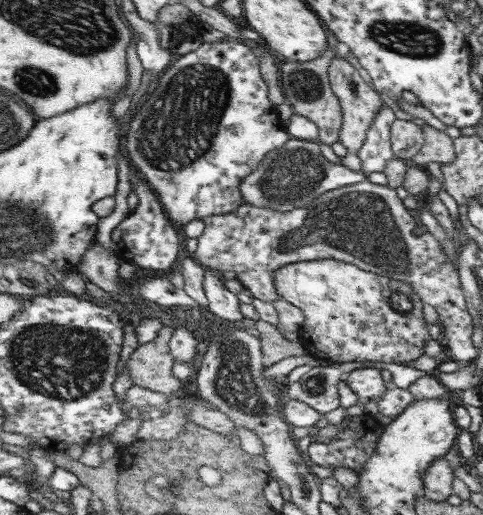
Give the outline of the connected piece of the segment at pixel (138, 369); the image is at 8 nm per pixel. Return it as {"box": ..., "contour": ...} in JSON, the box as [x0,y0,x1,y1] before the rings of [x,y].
{"box":[125,326,182,395],"contour":[[[163,326],[154,341],[141,345],[132,353],[125,369],[129,371],[133,385],[169,395],[182,389],[182,380],[175,376],[176,361],[170,346],[174,333],[174,327]]]}

